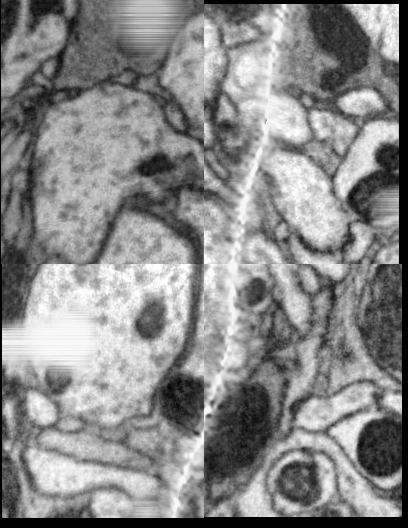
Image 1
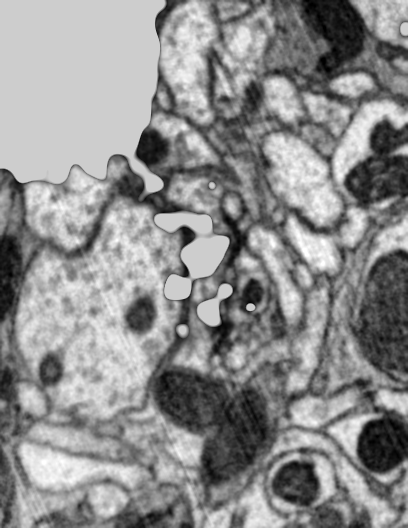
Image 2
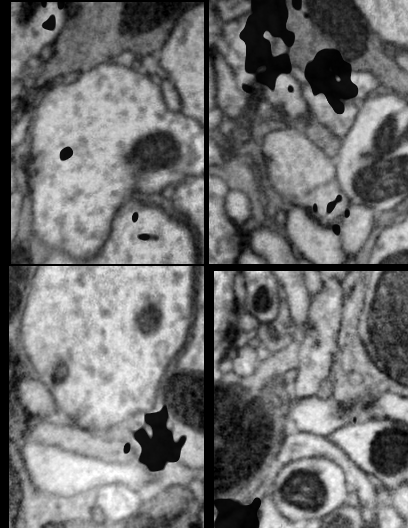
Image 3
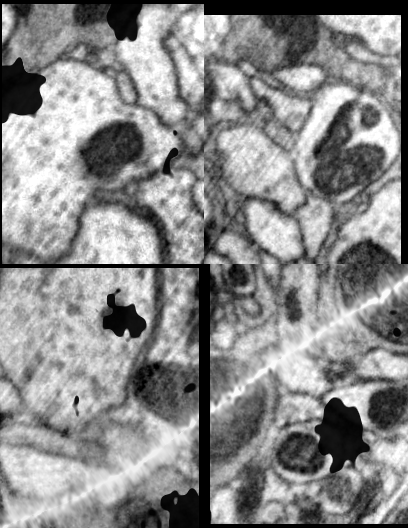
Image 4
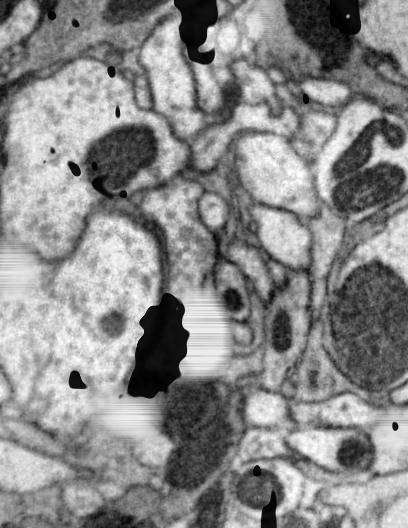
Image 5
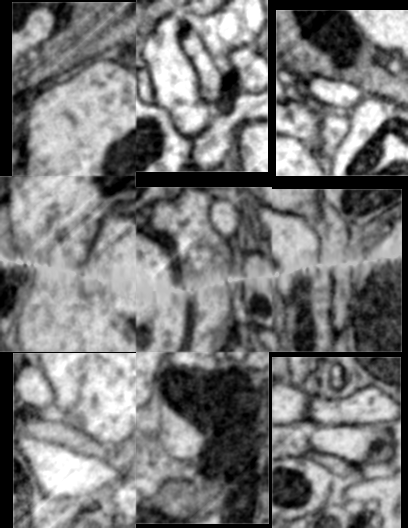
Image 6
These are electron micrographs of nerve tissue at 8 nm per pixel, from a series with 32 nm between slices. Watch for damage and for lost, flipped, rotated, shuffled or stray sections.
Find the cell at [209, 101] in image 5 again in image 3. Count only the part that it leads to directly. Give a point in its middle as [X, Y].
[229, 100]

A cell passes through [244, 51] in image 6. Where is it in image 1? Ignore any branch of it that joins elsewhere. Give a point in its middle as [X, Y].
[284, 112]

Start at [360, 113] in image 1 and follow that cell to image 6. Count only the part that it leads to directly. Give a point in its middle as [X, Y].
[341, 94]

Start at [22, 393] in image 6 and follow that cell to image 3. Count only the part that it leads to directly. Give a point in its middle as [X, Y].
[37, 398]

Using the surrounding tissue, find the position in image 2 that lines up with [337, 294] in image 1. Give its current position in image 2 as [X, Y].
[333, 293]

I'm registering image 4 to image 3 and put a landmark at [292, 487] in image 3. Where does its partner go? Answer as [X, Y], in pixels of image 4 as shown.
[291, 451]

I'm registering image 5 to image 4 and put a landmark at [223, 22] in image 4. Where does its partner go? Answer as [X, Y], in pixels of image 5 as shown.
[257, 30]

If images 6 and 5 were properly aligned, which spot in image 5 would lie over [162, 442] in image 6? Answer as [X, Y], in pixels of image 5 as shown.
[130, 448]

